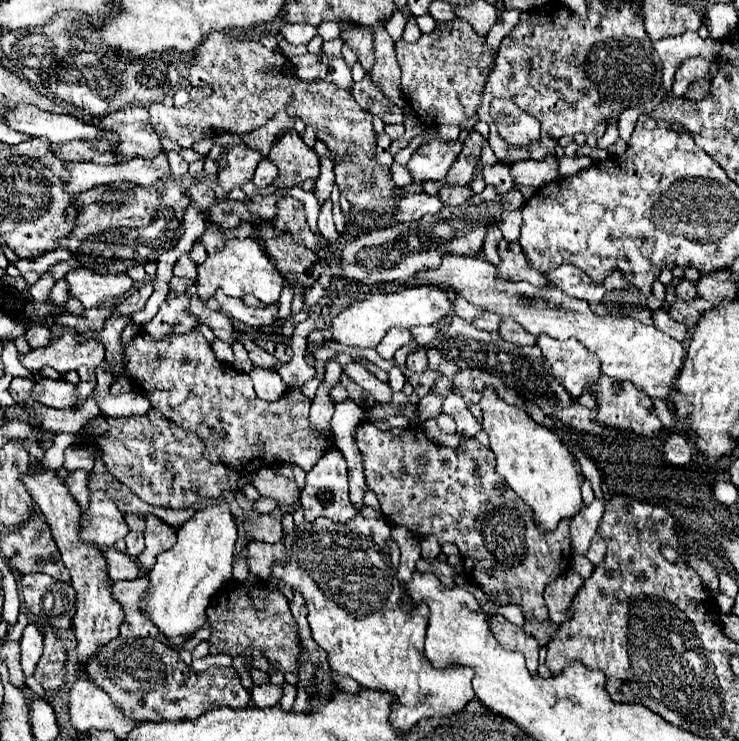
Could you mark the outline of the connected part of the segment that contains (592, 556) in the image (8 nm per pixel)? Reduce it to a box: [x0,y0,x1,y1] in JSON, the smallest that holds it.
[585,534,605,566]

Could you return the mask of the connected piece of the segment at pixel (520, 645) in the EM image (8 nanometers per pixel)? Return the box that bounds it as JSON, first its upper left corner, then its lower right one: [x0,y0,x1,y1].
[491,614,539,672]

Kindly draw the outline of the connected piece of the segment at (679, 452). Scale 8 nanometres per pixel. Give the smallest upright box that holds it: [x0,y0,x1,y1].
[665,434,695,466]

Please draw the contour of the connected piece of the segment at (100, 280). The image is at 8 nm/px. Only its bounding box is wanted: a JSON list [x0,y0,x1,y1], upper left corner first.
[67,268,133,308]

